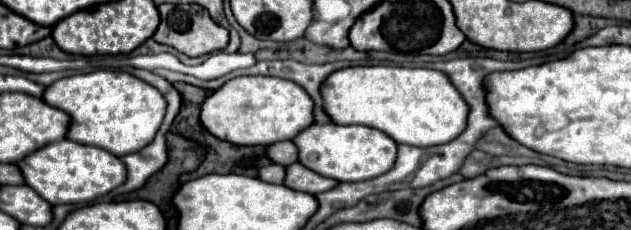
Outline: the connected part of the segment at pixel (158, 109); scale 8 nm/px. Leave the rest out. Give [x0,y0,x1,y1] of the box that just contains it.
[42,69,166,157]

